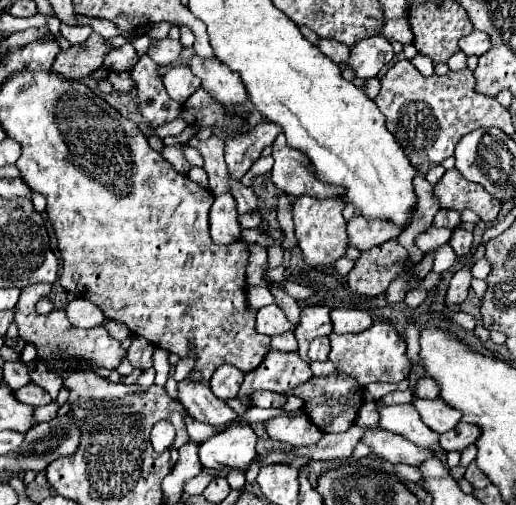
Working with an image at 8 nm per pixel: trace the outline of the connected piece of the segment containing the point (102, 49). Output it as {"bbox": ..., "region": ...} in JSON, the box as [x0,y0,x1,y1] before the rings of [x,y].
{"bbox":[52,33,114,79],"region":[[[92,33],[86,41],[70,45],[68,49],[60,49],[58,57],[54,59],[52,71],[62,75],[64,79],[86,77],[104,65],[104,59],[112,49],[114,47],[104,37]]]}

